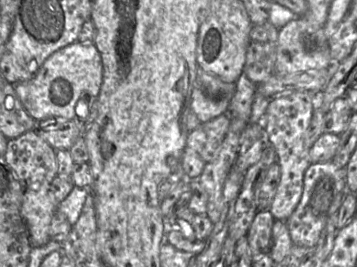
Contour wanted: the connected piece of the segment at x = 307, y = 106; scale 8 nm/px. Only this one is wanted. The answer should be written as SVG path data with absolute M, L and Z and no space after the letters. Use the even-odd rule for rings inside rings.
M308 91L281 93L270 99L263 117L267 143L277 154L280 166L280 180L275 196L268 209L275 220L286 221L297 207L302 191L305 170L311 164L309 150L305 145L305 133L310 126L314 109Z

